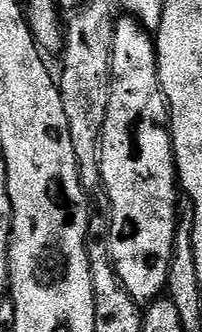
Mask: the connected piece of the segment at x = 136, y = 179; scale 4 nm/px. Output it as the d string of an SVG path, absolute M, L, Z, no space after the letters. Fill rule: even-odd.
M132 16L115 20L111 41L110 98L100 144L100 175L110 200L108 246L114 274L139 306L145 307L166 293L168 267L172 261L174 235L178 230L178 169L174 165L174 144L169 131L170 111L158 78L158 51L152 34Z

